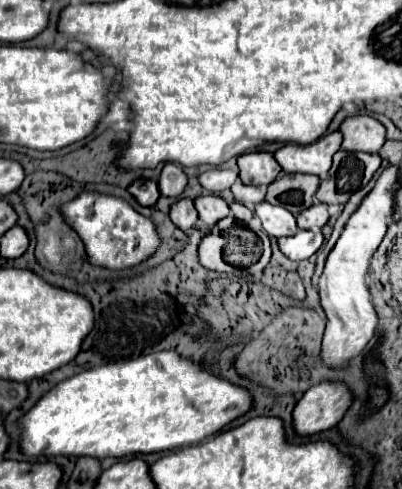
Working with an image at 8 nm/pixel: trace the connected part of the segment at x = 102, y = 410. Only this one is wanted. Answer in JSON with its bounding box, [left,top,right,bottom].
[19,351,253,459]

